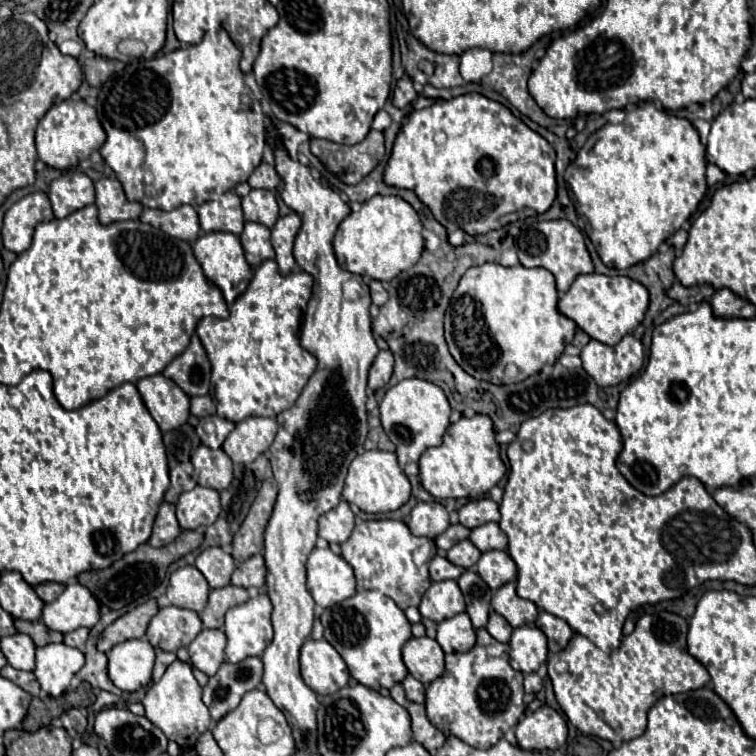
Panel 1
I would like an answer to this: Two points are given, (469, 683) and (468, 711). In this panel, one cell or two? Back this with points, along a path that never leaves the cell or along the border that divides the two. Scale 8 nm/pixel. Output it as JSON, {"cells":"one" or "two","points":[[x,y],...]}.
{"cells":"one","points":[[468,697]]}

